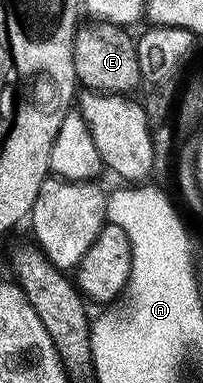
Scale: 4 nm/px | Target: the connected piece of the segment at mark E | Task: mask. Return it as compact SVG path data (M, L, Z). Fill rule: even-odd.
M89 21L86 27L85 24L78 26L77 36L73 38L73 56L77 82L84 90L129 97L137 86L142 86L137 41L125 31L128 30L124 26L100 21Z

